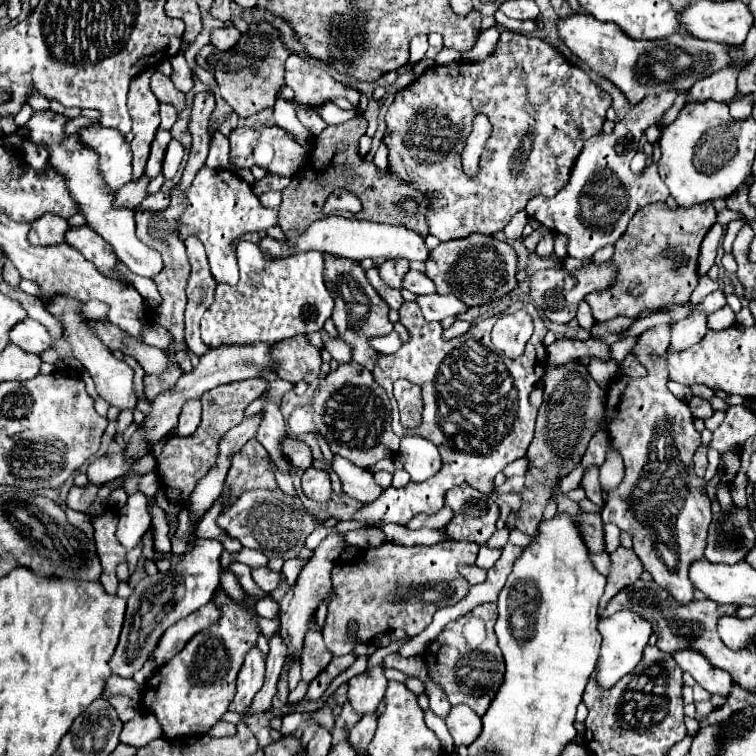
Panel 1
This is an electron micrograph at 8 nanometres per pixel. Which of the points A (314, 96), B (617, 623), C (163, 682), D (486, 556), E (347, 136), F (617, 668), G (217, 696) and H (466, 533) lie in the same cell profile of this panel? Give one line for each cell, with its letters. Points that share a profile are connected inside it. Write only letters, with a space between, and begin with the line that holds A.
A
B F
C G
D
E
H

